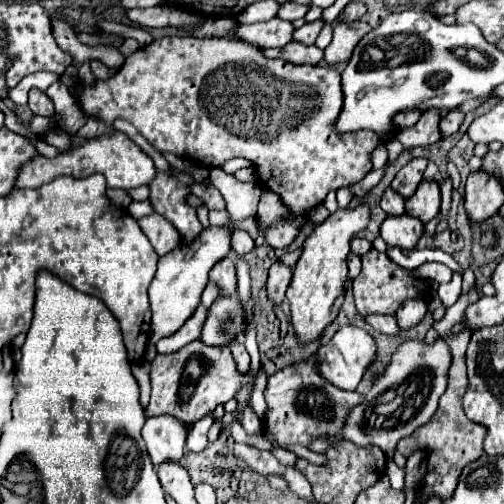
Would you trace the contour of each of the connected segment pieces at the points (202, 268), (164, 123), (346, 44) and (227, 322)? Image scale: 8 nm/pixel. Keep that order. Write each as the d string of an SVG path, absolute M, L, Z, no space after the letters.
M209 227L193 241L191 245L183 245L173 249L173 253L167 253L159 259L159 269L149 285L149 303L151 303L151 337L149 341L155 345L159 339L169 337L177 333L177 329L183 327L183 323L195 313L201 293L207 285L207 273L211 267L221 261L231 249L231 231L229 229L217 229Z
M165 37L129 55L119 73L107 81L97 81L95 87L83 87L79 105L87 115L113 125L117 117L133 123L139 133L159 151L169 151L197 163L199 167L219 167L233 157L243 157L253 163L261 187L279 195L287 207L287 217L265 229L265 243L273 249L289 247L309 211L321 205L329 191L361 181L371 169L371 153L385 143L373 131L339 133L335 121L343 107L341 75L333 67L295 65L283 59L267 59L261 47L241 39L221 37Z
M363 21L357 23L339 23L333 29L333 41L331 45L325 49L325 61L329 65L341 63L341 61L349 61L357 41L361 41L361 37L369 31L369 25Z
M225 295L213 301L209 307L207 321L201 331L201 341L205 345L229 347L239 335L245 333L245 323L251 311L241 307L237 295Z

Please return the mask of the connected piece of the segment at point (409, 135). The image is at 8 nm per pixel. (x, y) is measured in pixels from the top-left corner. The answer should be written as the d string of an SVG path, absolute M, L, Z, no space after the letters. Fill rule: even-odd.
M427 109L427 111L423 111L417 125L413 125L413 129L411 127L403 129L395 137L403 143L405 149L419 147L419 145L433 145L441 139L439 121L441 121L441 111L439 109Z

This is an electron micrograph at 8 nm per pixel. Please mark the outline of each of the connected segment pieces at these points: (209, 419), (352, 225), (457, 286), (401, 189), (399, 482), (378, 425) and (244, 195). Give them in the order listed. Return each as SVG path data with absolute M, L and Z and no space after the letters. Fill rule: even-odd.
M209 413L205 416L205 421L197 421L197 425L193 429L189 429L187 433L187 451L203 451L207 445L207 431L213 425L214 415Z
M359 205L357 209L337 209L325 223L315 225L313 233L303 245L303 255L293 267L293 281L287 289L287 299L291 305L291 323L299 345L319 339L327 325L331 325L341 309L347 283L347 255L349 241L353 235L369 225L369 207Z
M453 272L452 279L446 284L440 284L437 294L445 307L454 305L461 295L462 276Z
M421 157L421 159L411 159L411 161L395 175L391 187L393 187L397 193L401 193L403 197L411 197L411 195L415 193L417 185L421 183L421 179L423 179L425 167L427 167L427 159L423 159L423 157Z
M389 461L389 465L387 465L387 475L389 475L389 479L391 479L391 487L393 489L403 489L403 485L405 485L405 471L403 469L399 469L393 461Z
M437 337L433 345L411 339L401 343L381 379L377 379L377 383L373 383L371 391L365 395L365 401L349 411L345 429L341 429L341 439L351 441L359 447L375 445L387 455L387 459L393 459L397 443L403 437L409 437L415 429L425 425L435 415L439 397L447 389L451 359L451 349L443 337ZM367 413L371 413L369 419L365 419Z
M211 169L209 181L223 195L231 221L235 225L241 223L245 217L255 217L259 203L259 191L255 183L241 183L233 175L223 173L221 169Z

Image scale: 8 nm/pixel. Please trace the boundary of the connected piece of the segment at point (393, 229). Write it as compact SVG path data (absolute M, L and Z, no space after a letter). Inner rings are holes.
M407 213L397 217L387 217L381 225L381 237L387 245L399 247L403 251L411 251L423 235L423 223L417 217Z

